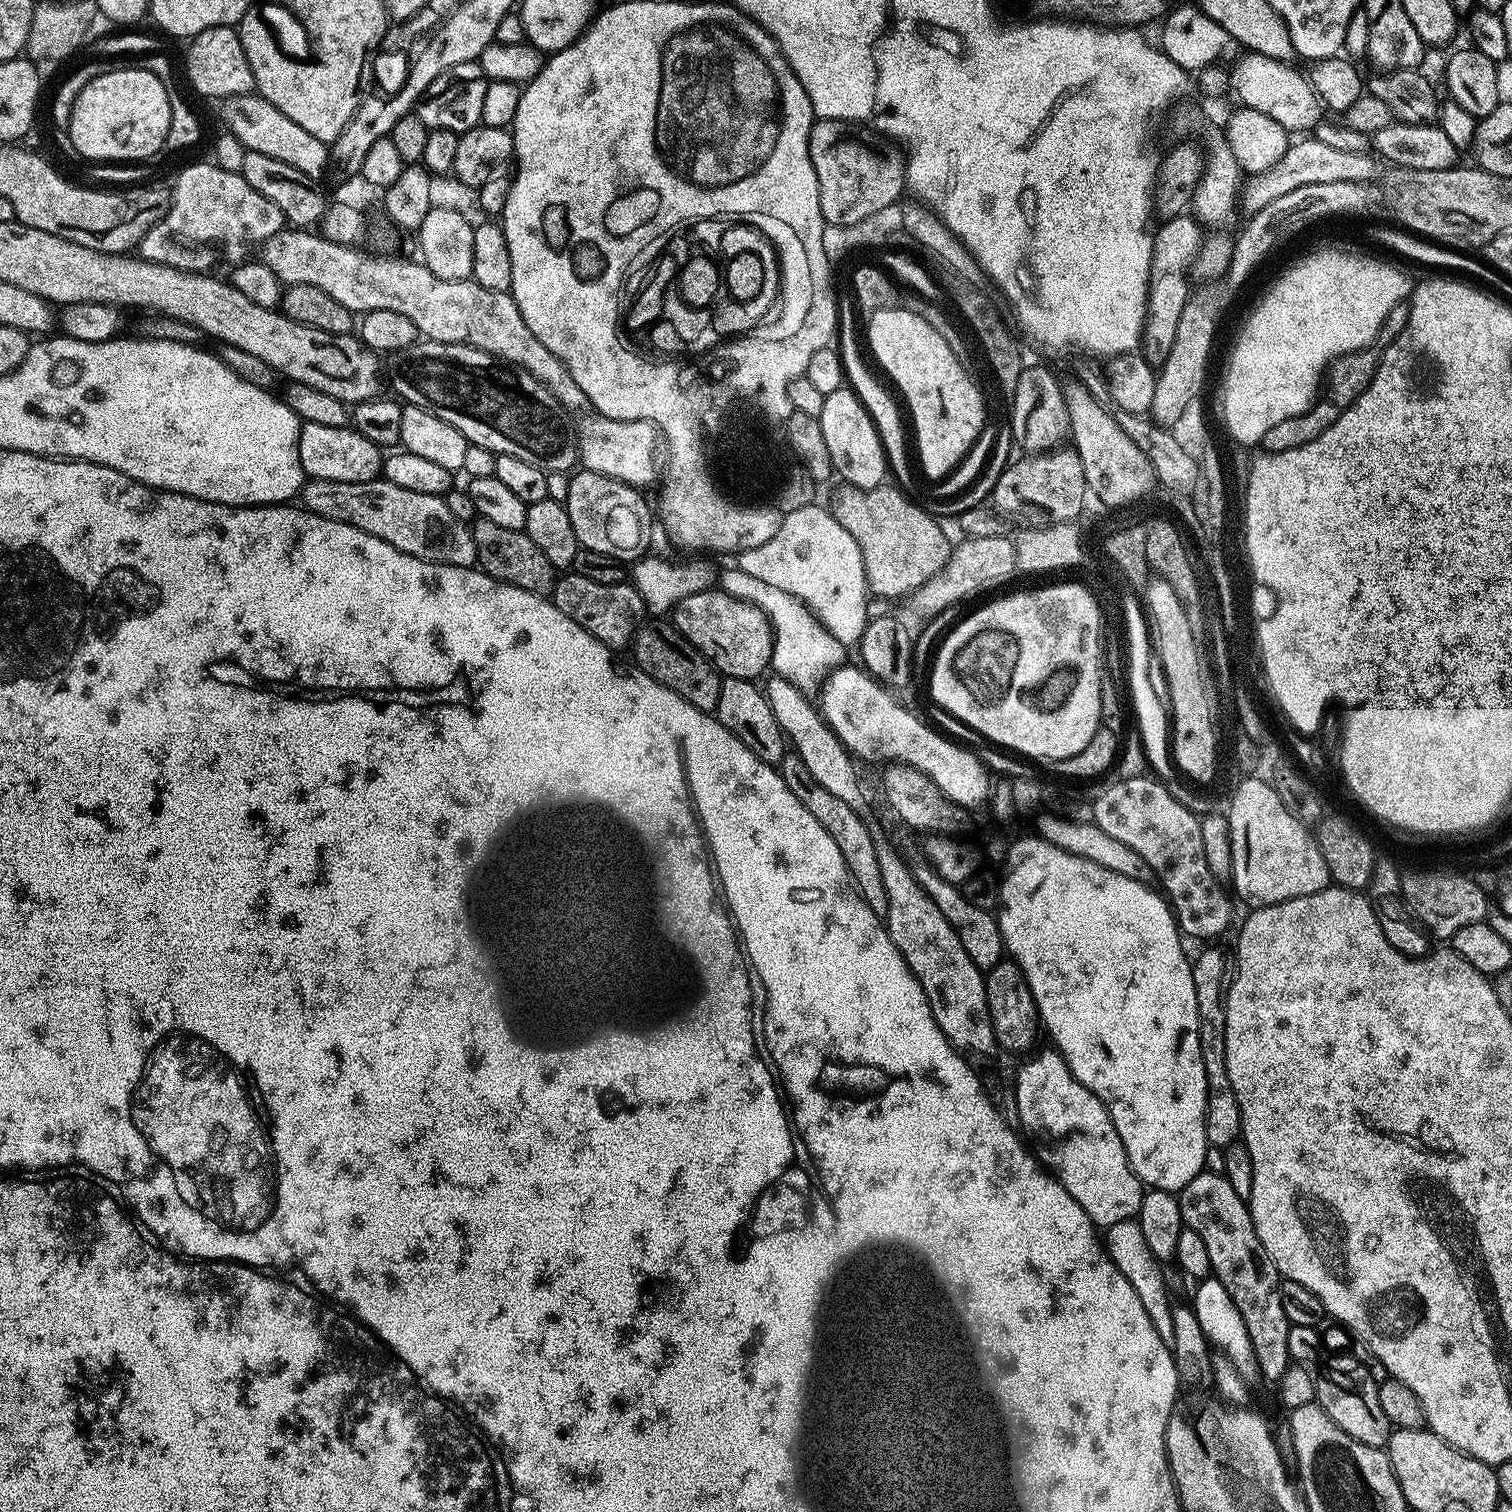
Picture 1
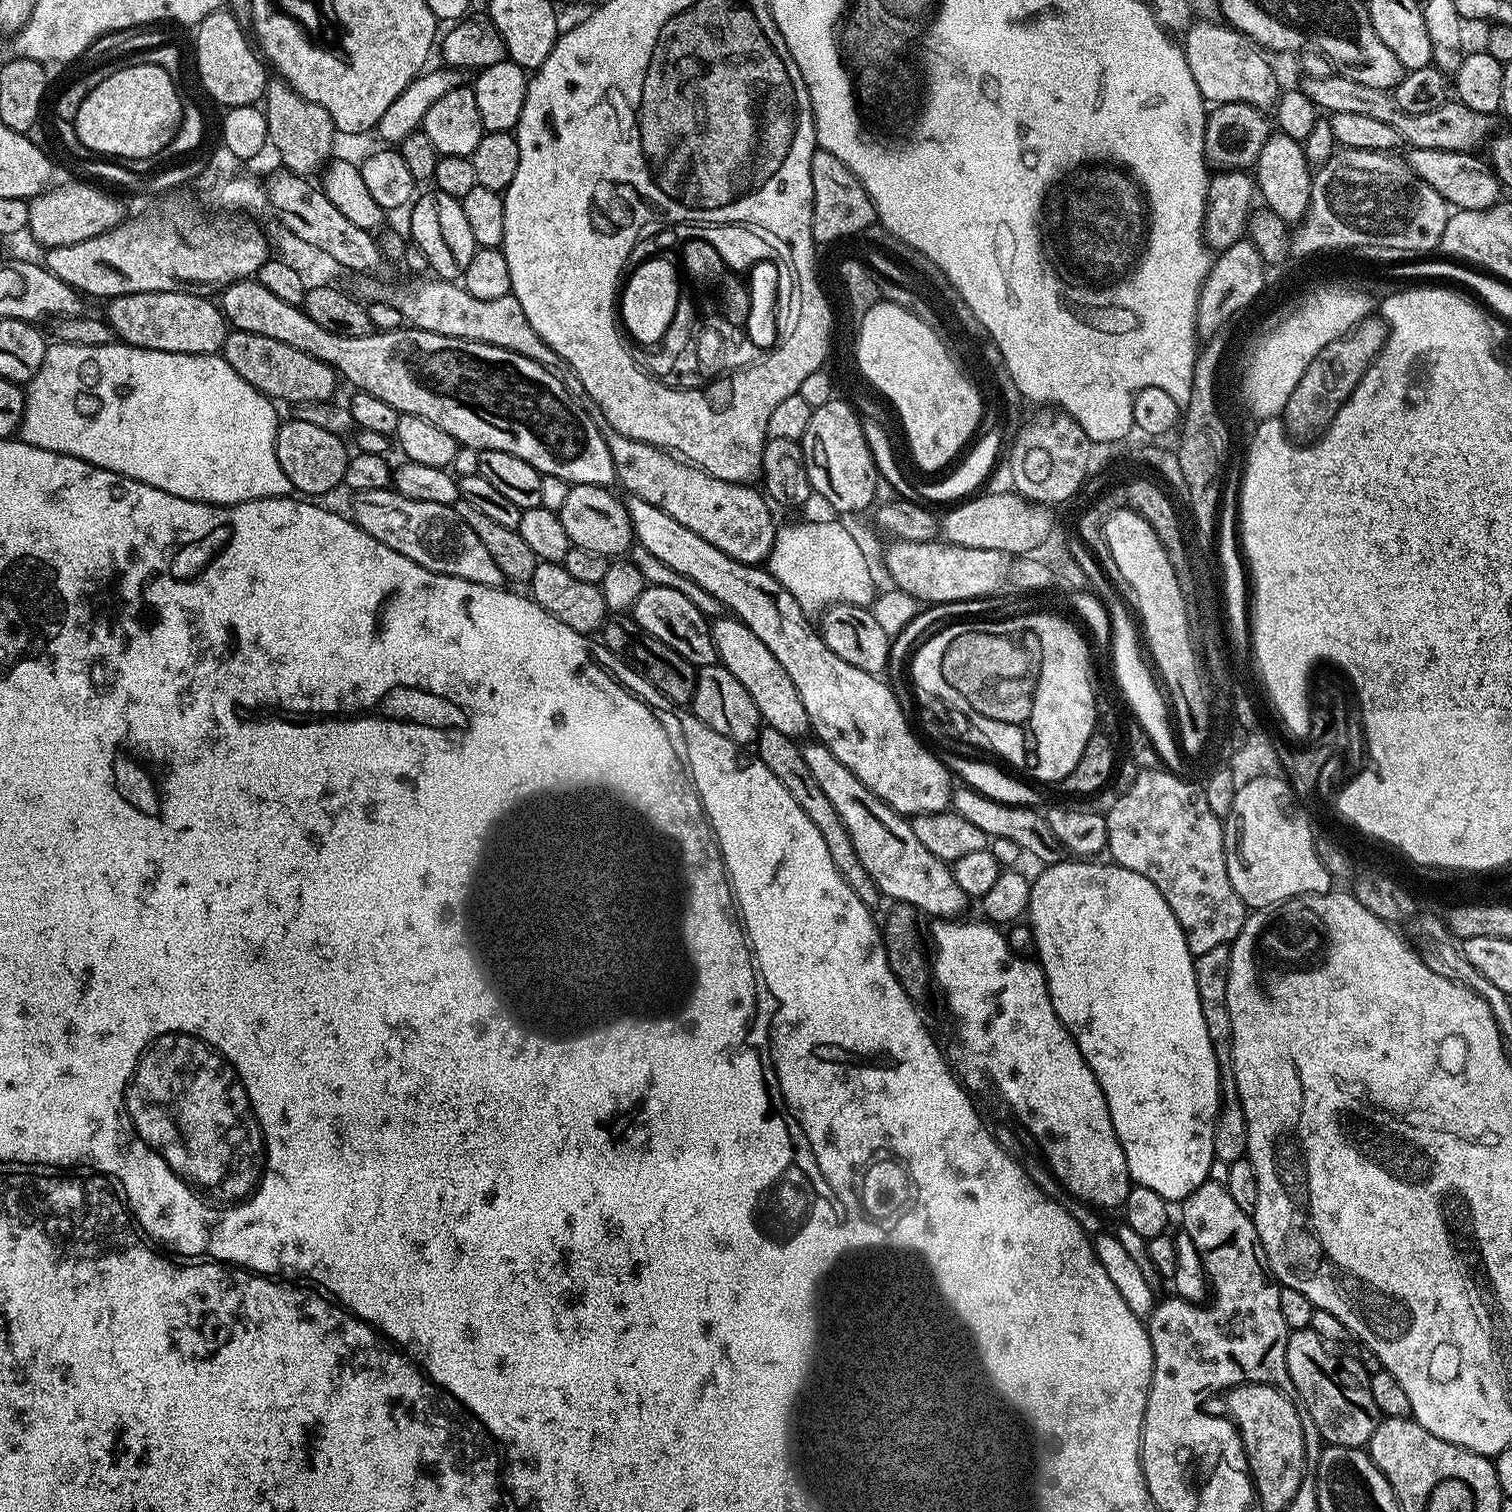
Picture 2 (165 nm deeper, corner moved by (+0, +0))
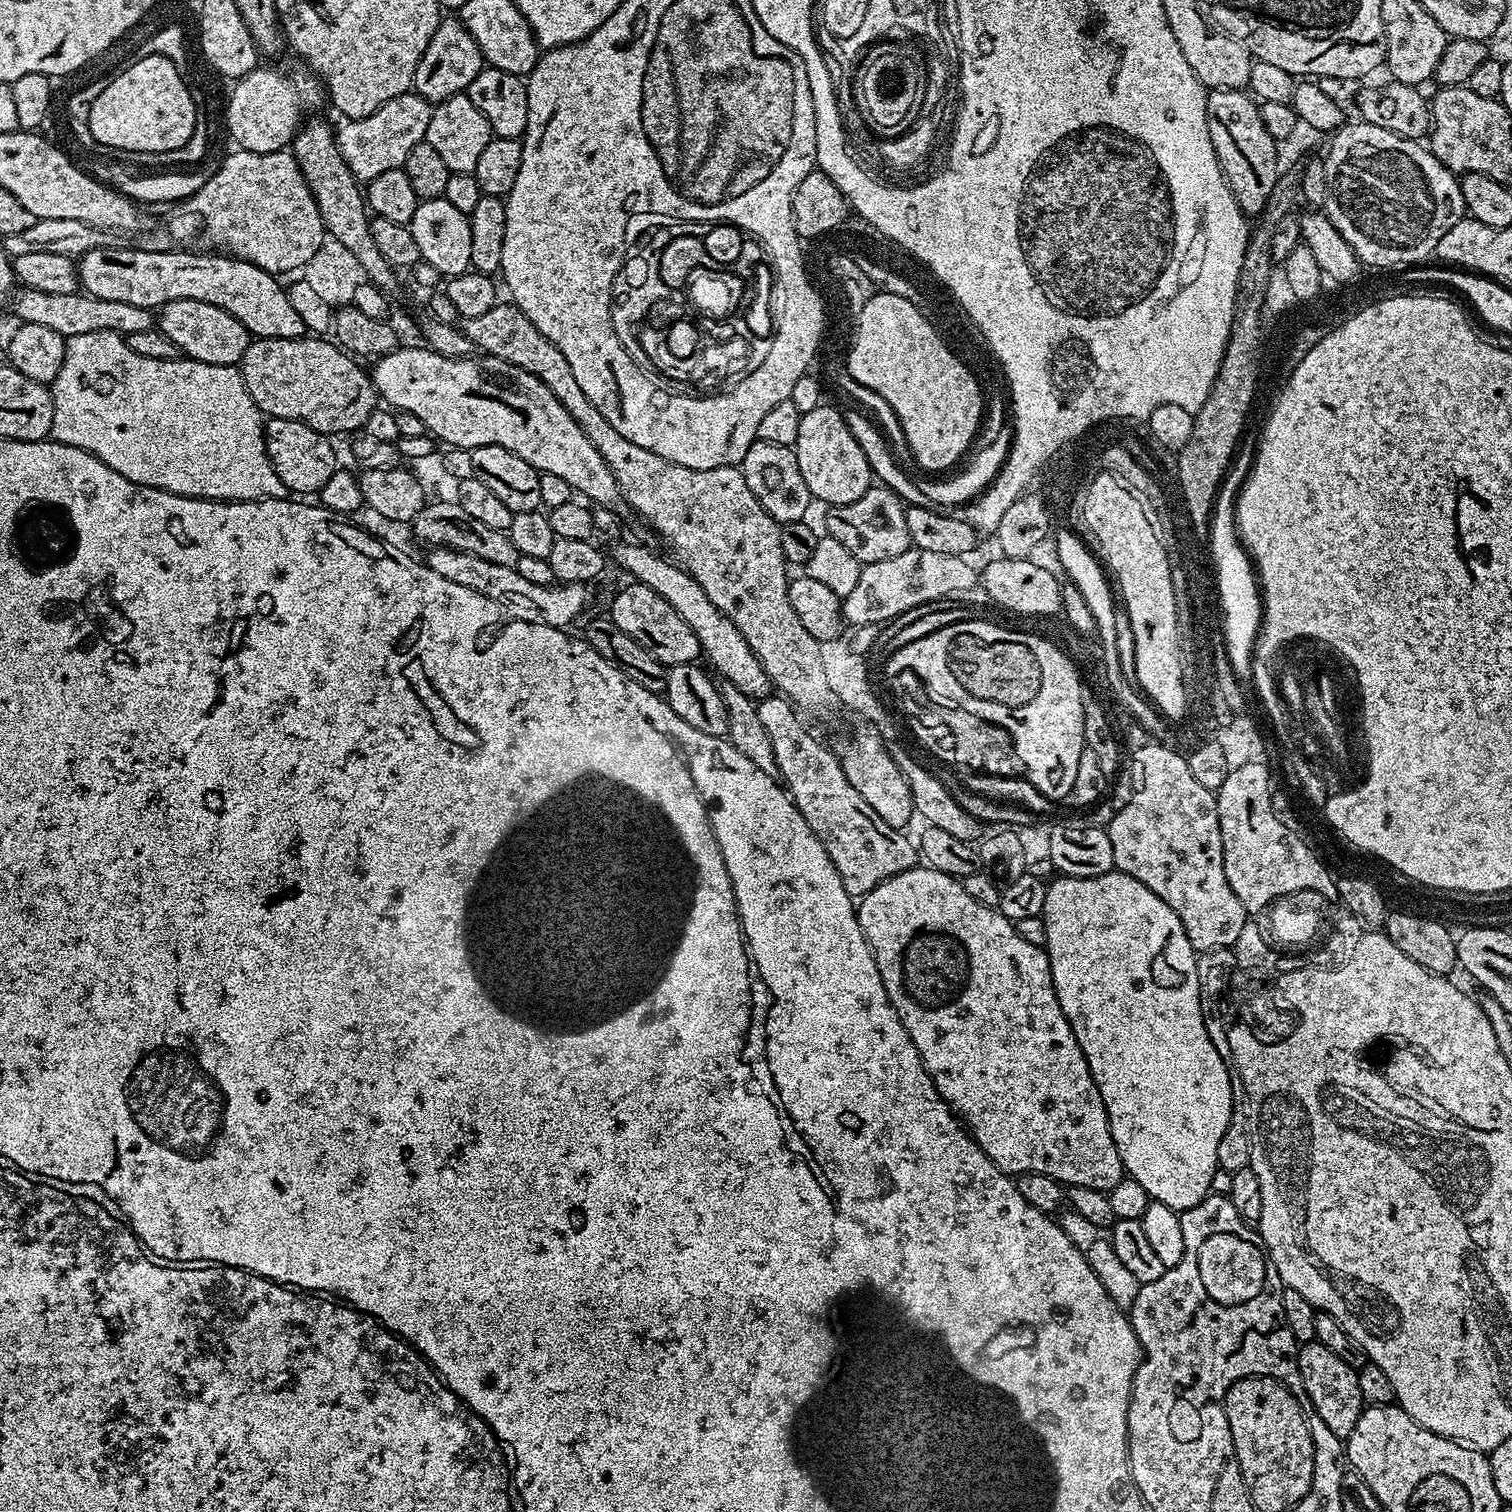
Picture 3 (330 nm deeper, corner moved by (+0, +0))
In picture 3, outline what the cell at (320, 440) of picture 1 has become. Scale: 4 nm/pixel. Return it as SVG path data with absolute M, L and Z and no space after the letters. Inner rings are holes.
M272 418L265 423L264 445L268 451L268 457L289 493L312 492L316 494L322 486L326 486L330 474L334 474L338 467L336 452L328 440L331 439L325 433L306 426L302 420Z

